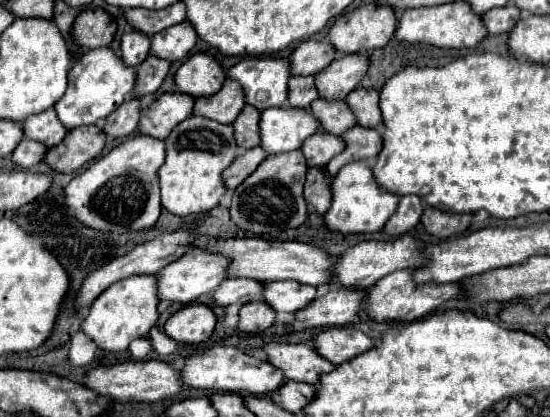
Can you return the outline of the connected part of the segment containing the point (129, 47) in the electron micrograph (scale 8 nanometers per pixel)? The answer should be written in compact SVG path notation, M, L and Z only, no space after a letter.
M130 29L122 35L120 49L122 49L124 63L132 65L132 67L138 67L150 53L150 35L140 33L136 29Z

